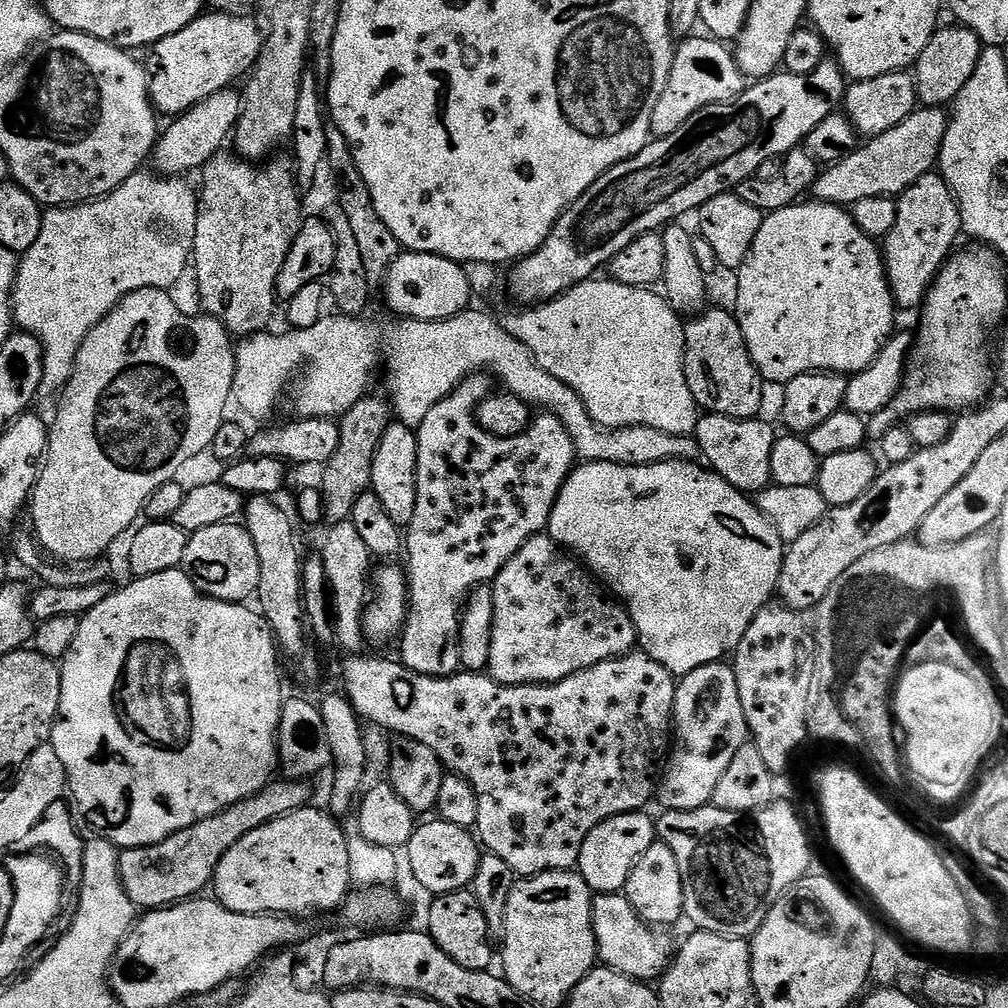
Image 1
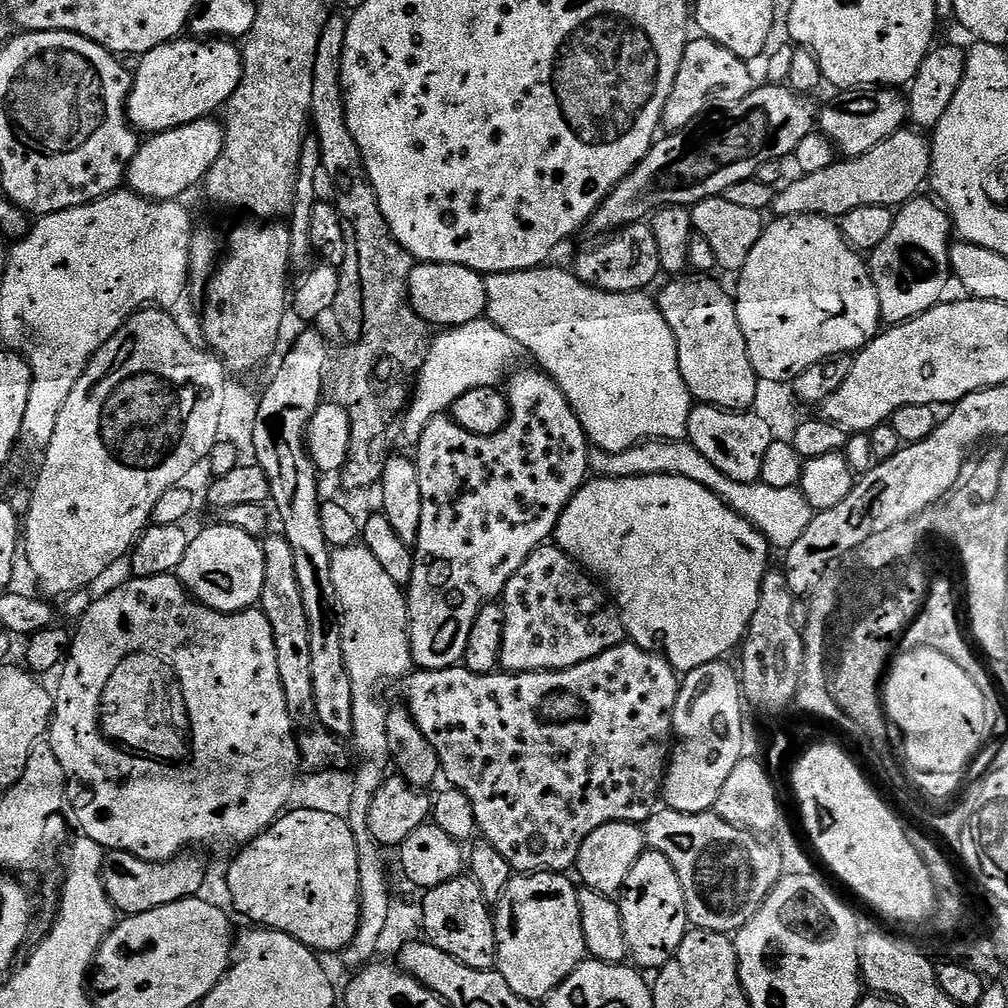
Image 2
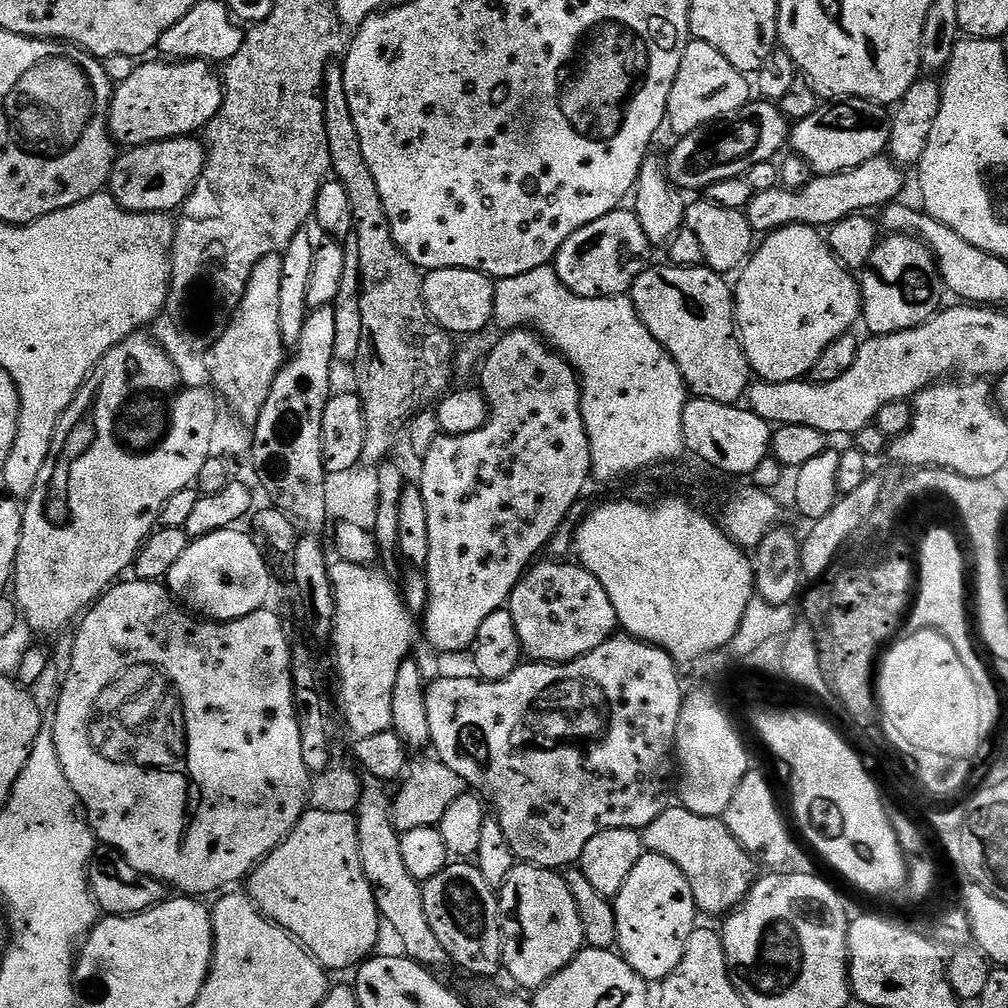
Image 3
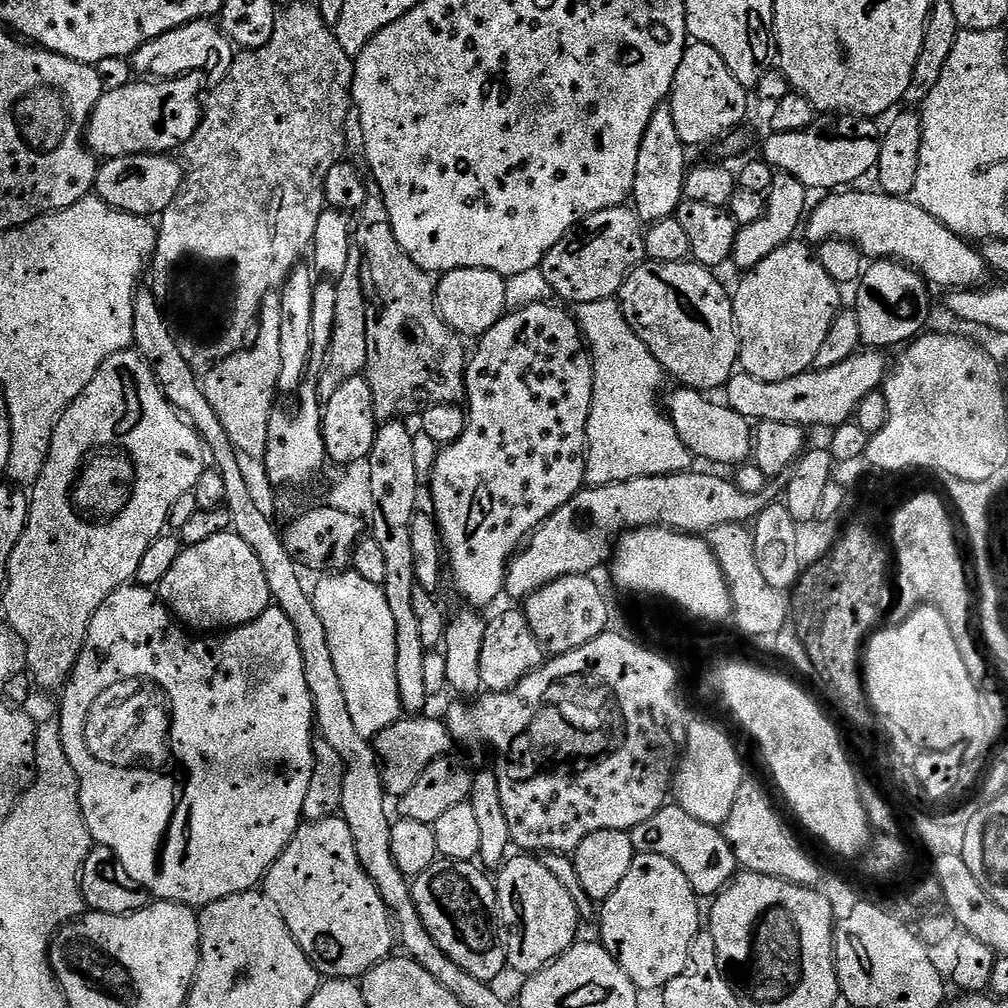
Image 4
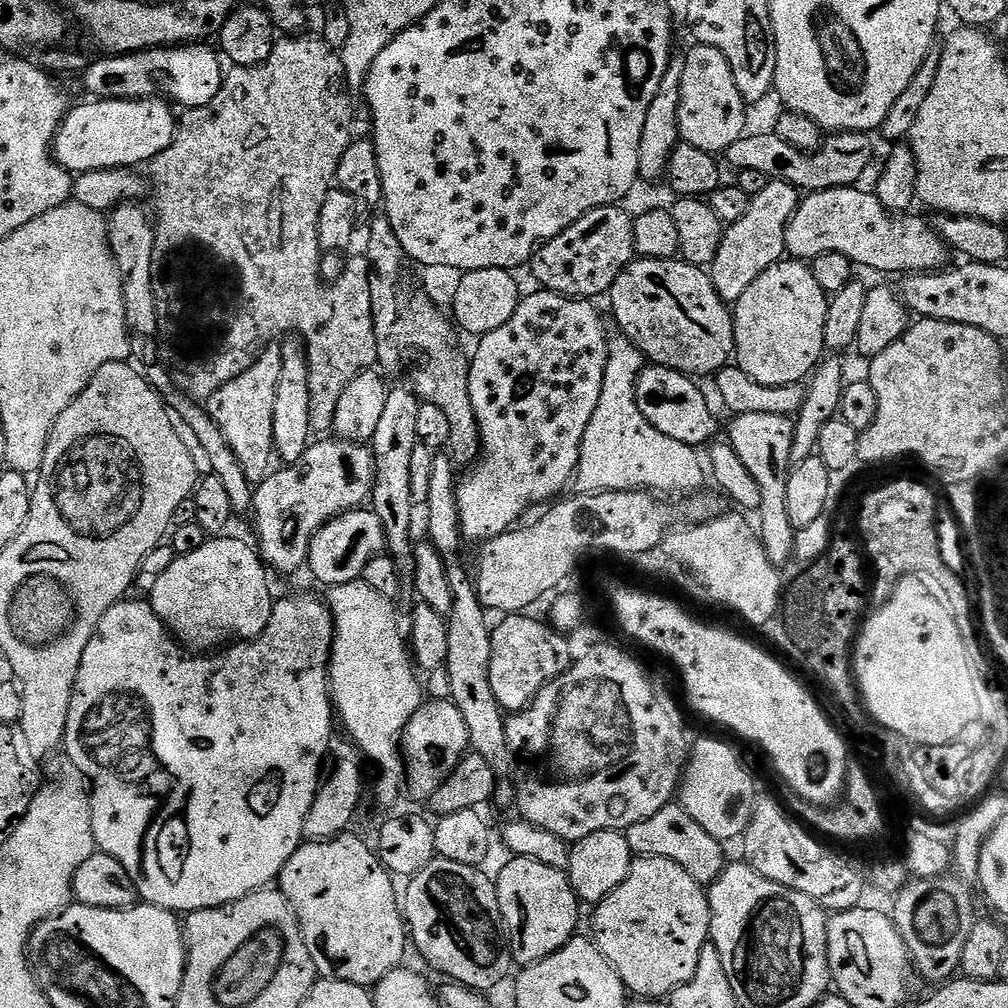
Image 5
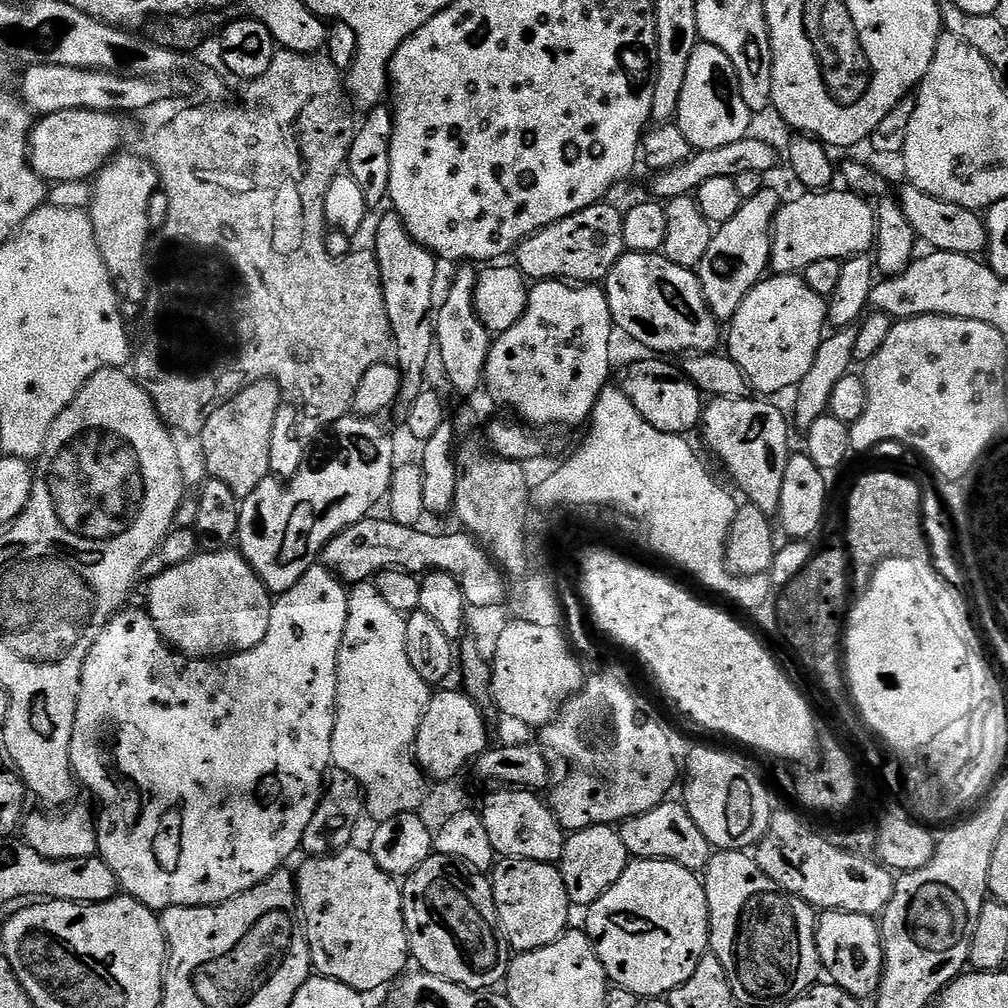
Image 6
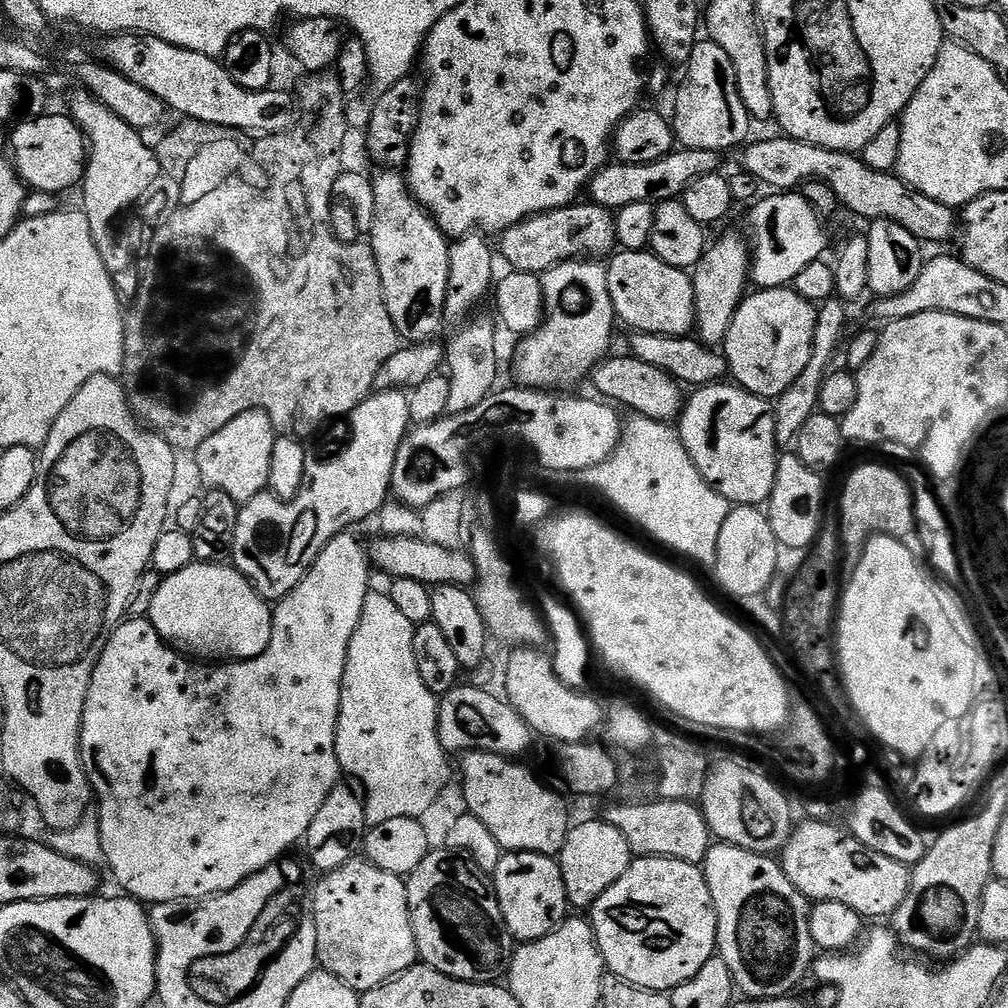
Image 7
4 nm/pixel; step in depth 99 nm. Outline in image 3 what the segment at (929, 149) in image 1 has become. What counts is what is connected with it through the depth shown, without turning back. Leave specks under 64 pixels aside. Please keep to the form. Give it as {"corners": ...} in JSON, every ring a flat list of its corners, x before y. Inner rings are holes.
{"corners":[[877,154,854,168,848,168,844,172,835,172,833,176,813,175,803,188,777,186,755,193,748,201,746,209,753,233,767,234,775,229,783,228,785,224,831,226,843,216,872,210,868,208,880,210,899,201,900,191,904,188,904,176,900,173,903,171,895,160,883,155]]}

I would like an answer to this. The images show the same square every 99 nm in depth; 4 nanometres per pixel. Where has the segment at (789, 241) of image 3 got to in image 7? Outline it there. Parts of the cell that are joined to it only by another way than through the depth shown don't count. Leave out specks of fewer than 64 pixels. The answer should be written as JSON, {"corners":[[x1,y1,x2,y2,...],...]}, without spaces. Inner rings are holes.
{"corners":[[792,286,766,288,745,295,722,345,731,379,755,396,780,397,794,378,806,370,806,362,810,362,816,309,817,305,798,295]]}

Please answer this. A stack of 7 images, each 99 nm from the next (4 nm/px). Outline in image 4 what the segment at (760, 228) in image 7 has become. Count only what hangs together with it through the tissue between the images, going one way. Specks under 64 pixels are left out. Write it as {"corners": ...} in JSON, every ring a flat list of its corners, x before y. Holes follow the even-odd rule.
{"corners":[[840,190,835,194,828,194,820,205,811,209,806,220,807,239,813,245,818,246,824,240,849,240,856,245,865,257,873,261,893,259,899,263,916,269,929,285,936,284,943,290,959,290,961,288,974,288,985,283,984,275,989,275,990,269,983,255,976,252,971,243,963,236,955,236,950,229,942,226,938,218,926,214,922,206,918,206,915,200,903,196,887,196,885,192,873,190,873,192,852,192,856,190]]}

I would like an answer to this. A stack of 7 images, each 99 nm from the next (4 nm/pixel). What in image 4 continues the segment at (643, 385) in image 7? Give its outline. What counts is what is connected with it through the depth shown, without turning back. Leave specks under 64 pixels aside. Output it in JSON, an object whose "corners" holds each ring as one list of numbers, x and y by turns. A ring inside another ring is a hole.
{"corners":[[680,386,675,390,677,392,669,398,668,404,666,400,666,411,674,430,678,430,678,438,682,438,697,461,739,466,753,455,754,428,745,416,728,407,727,403,715,404,712,398,694,388]]}

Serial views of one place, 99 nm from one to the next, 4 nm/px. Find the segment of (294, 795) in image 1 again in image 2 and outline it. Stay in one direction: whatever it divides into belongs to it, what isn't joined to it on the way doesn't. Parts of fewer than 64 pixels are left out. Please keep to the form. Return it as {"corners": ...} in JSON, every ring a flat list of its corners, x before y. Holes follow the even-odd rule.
{"corners":[[105,851,100,876,116,912,124,916,137,916,158,910,158,906,170,906,170,902,199,897,200,887,204,884,204,860,200,856,188,855,192,854,159,861,143,860,129,852]]}

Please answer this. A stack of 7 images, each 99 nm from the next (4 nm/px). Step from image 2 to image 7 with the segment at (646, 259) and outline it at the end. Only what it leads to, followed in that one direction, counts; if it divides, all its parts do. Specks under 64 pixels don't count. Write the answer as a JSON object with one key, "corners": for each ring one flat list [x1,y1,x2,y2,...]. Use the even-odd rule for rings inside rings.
{"corners":[[573,202,567,208,539,212,537,216,507,228,499,237,500,250,498,246,499,255,504,255,505,262,509,264,507,267,518,272,542,274,568,260,607,257,617,247,613,213,591,202,580,203]]}

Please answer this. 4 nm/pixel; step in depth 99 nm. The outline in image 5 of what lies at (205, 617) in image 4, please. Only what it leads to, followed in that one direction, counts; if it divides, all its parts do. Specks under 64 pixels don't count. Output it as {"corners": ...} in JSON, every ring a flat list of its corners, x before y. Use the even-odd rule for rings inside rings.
{"corners":[[225,534,219,538,205,539,204,544,194,550,194,554,176,556,170,570,163,572,150,584,150,603,160,621,185,649,200,654,233,642,254,640,262,634,262,630,266,630,270,622,274,595,268,589,269,569,253,545,251,548,246,541,231,540,230,537,231,535]]}

